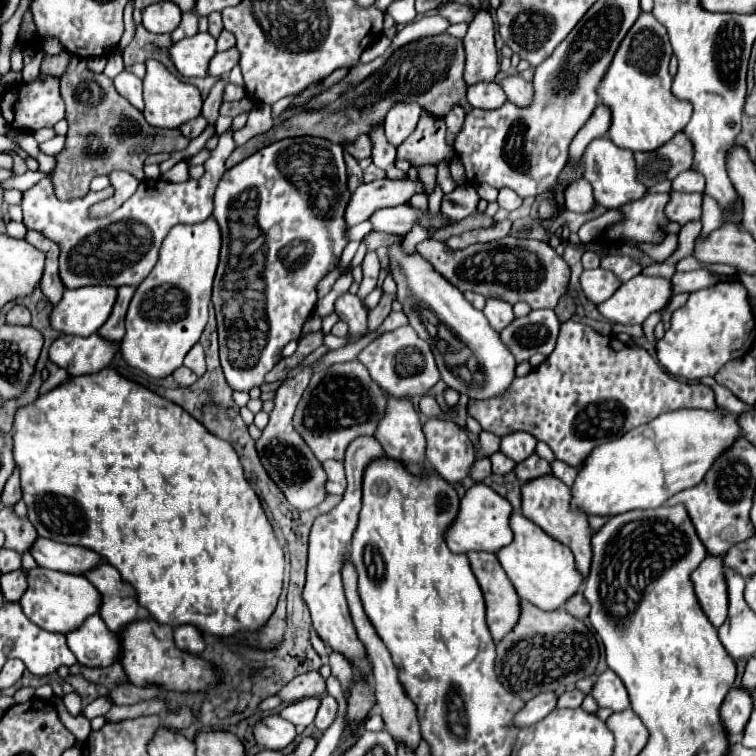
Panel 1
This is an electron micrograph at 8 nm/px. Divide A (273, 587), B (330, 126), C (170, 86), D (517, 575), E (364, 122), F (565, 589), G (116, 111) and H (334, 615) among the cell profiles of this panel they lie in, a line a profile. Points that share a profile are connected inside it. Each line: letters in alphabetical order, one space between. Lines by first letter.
A
B E
C
D F
G
H

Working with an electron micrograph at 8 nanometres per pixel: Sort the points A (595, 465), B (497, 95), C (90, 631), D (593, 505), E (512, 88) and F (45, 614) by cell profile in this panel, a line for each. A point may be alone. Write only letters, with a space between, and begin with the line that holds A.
A D
B
C
E
F

